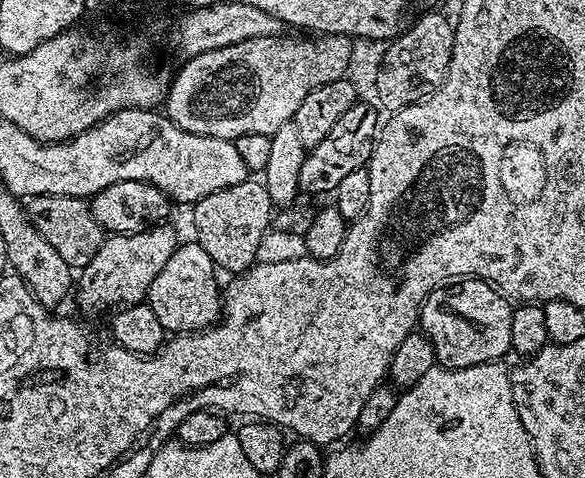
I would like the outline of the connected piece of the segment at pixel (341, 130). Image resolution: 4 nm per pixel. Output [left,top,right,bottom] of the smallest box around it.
[300,99,377,194]

